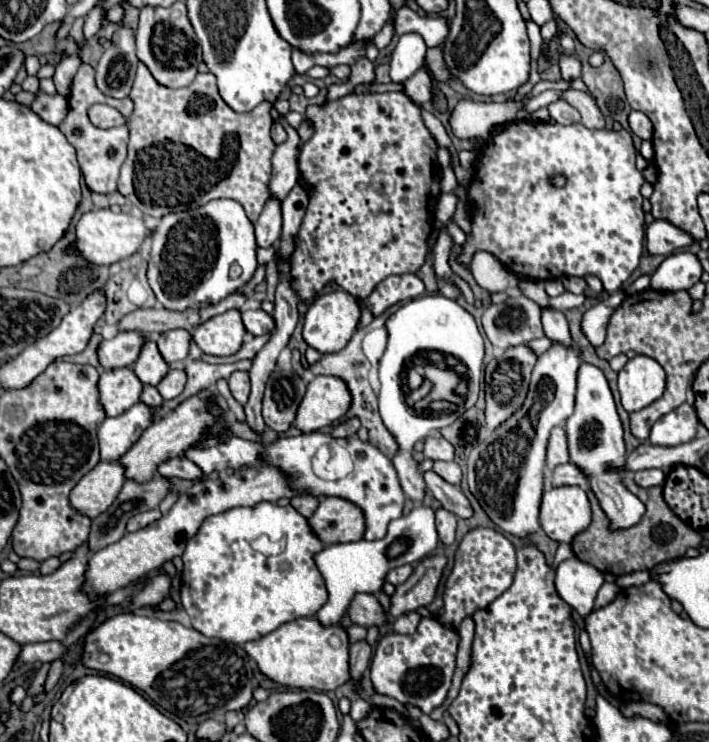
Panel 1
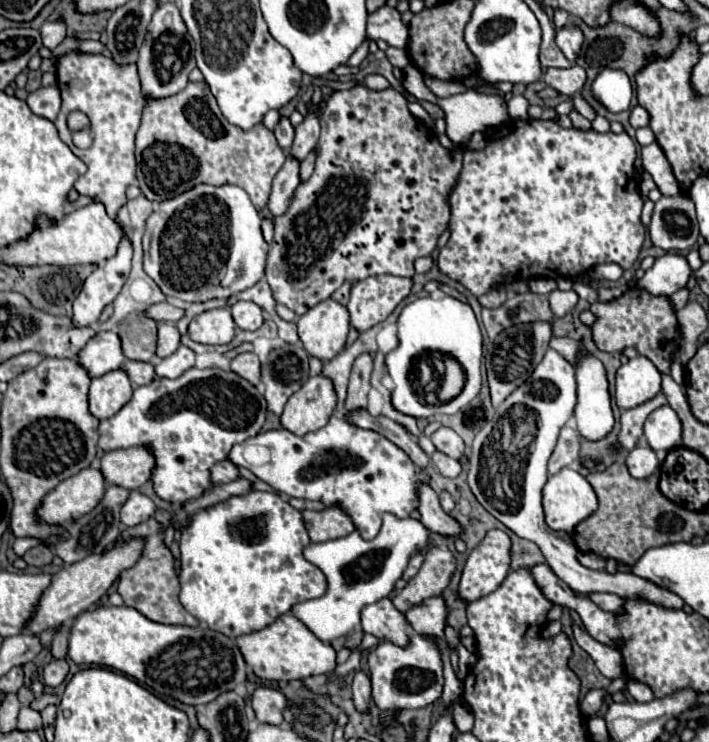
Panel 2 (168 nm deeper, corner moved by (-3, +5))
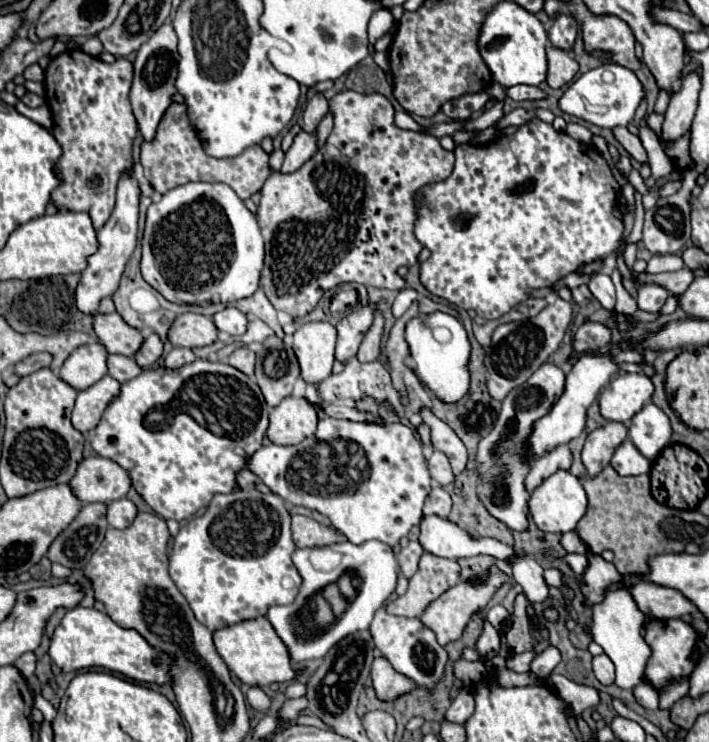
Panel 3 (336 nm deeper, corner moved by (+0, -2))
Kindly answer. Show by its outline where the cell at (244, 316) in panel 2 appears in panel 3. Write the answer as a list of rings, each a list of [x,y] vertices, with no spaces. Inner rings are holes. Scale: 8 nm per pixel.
[[[232,306],[216,312],[216,314],[212,316],[212,320],[214,320],[214,324],[216,324],[216,328],[218,328],[220,332],[226,332],[226,334],[230,334],[230,336],[240,336],[240,334],[244,334],[244,332],[246,332],[246,324],[248,324],[246,316],[244,316],[238,308],[232,308]]]

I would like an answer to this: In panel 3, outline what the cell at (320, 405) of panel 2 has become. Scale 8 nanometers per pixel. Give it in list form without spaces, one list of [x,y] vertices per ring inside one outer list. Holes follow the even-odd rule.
[[[288,396],[270,410],[268,440],[278,446],[300,444],[304,438],[316,432],[318,414],[306,398]]]

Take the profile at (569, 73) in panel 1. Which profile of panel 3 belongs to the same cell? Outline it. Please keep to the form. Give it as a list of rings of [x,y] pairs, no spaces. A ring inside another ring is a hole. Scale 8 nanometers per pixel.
[[[558,12],[552,20],[552,28],[548,32],[548,38],[552,42],[552,46],[562,48],[562,50],[570,50],[574,46],[574,40],[578,36],[578,22],[572,14],[566,12]]]

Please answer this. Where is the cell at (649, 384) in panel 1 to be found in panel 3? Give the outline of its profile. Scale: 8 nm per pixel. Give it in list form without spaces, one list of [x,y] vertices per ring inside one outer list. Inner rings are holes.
[[[620,372],[600,394],[600,414],[606,420],[628,424],[632,416],[650,402],[654,386],[646,374]]]

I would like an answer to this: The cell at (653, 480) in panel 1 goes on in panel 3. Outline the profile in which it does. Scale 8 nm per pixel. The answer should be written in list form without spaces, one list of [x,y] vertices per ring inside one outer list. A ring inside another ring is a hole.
[[[628,438],[616,448],[610,464],[620,476],[638,476],[650,472],[650,462],[636,450],[636,446]]]

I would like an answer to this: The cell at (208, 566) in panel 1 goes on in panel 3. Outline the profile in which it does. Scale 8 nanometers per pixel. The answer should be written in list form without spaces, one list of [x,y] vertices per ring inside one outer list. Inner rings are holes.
[[[236,490],[230,494],[216,494],[198,518],[192,518],[180,528],[174,538],[170,554],[170,576],[186,596],[196,620],[208,630],[222,628],[224,624],[236,624],[250,620],[252,616],[264,616],[268,606],[290,604],[300,588],[300,574],[290,556],[296,550],[290,532],[290,514],[286,502],[274,492],[262,494],[258,490]]]

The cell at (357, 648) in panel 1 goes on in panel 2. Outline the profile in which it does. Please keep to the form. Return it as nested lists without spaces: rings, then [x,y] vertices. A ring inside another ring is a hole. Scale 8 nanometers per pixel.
[[[357,671],[353,681],[351,681],[351,689],[353,689],[355,707],[365,711],[367,705],[369,705],[369,699],[371,699],[371,681],[369,681],[369,677],[363,671]]]

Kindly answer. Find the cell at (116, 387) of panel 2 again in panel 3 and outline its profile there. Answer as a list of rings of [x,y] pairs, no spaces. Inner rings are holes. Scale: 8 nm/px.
[[[104,376],[94,386],[78,392],[76,406],[72,412],[74,428],[82,434],[96,428],[98,420],[104,414],[104,408],[112,402],[112,396],[116,396],[116,392],[120,392],[120,384],[112,376]]]

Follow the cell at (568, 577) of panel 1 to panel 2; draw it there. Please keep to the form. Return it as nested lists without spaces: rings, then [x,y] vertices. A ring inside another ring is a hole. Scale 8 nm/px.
[[[591,593],[589,599],[595,601],[605,611],[617,611],[619,613],[621,605],[623,605],[623,599],[619,595],[611,595],[611,593]]]

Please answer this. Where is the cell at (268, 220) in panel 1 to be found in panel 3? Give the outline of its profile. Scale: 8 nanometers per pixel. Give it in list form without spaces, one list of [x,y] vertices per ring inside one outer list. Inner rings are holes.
[[[300,130],[294,136],[294,142],[292,142],[290,150],[286,152],[286,160],[284,160],[280,172],[294,172],[296,168],[300,168],[300,164],[304,164],[304,160],[310,160],[316,150],[318,150],[316,132]]]

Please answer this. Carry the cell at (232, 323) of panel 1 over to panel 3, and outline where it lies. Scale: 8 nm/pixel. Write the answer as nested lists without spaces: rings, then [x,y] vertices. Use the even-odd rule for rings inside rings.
[[[188,312],[174,318],[168,330],[168,340],[172,342],[172,346],[194,348],[194,346],[210,346],[212,342],[216,342],[218,338],[216,334],[218,330],[208,316]]]

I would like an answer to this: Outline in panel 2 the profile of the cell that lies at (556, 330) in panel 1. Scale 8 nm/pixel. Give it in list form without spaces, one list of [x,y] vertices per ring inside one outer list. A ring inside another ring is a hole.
[[[579,347],[577,359],[575,359],[575,371],[577,371],[577,401],[579,401],[577,403],[579,407],[575,407],[577,431],[587,441],[601,441],[615,427],[615,417],[613,417],[613,409],[611,409],[611,395],[609,395],[609,381],[607,381],[605,367],[587,349]]]

